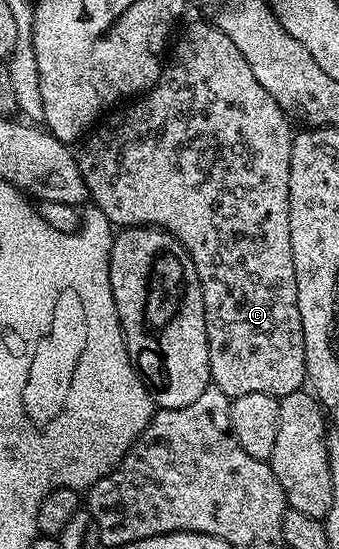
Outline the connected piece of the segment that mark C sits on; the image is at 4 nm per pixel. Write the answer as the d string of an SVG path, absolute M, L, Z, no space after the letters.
M194 21L182 34L180 33L177 34L177 37L179 36L178 42L176 42L176 37L169 50L168 63L163 64L162 74L158 76L154 88L145 95L139 96L133 103L123 104L117 111L111 112L107 116L111 117L106 122L103 120L85 138L85 141L87 140L86 146L83 147L82 153L77 154L78 166L84 175L89 200L92 205L94 201L95 207L112 224L118 225L114 227L153 225L156 229L168 231L188 251L188 255L196 267L196 275L200 279L202 298L204 299L212 384L220 387L220 391L224 391L224 395L231 399L240 395L256 395L257 393L272 395L281 399L284 395L299 392L307 384L304 327L300 323L300 307L298 306L298 292L296 291L296 267L292 263L290 204L288 203L288 175L290 174L292 143L294 142L292 128L290 129L292 121L291 118L287 117L286 112L278 106L276 99L272 99L272 95L268 95L268 91L264 91L264 87L260 87L256 75L252 75L252 67L248 67L248 59L244 59L244 55L240 55L236 43L232 43L232 39L228 39L228 35L224 35L217 24L205 25L202 21Z

